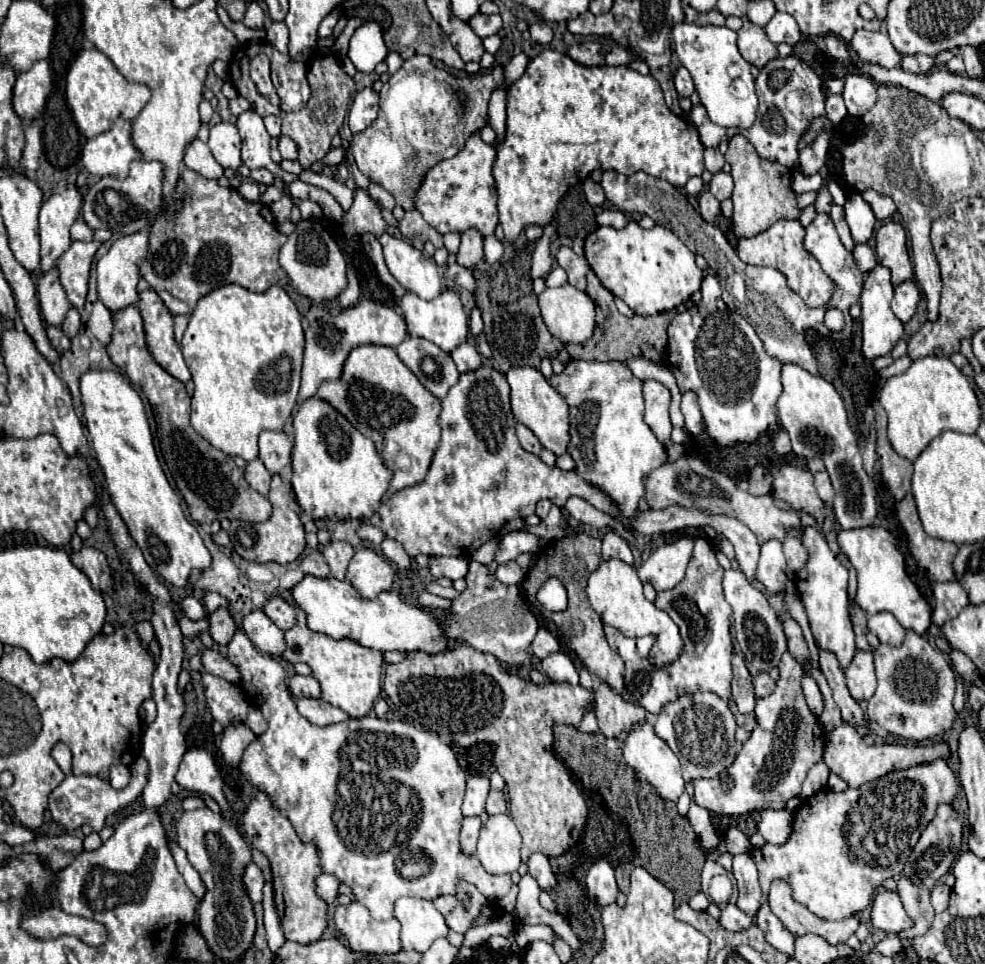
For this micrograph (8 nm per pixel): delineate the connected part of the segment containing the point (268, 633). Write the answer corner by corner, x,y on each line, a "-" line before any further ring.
255,610
243,618
243,630
253,646
265,654
279,656
285,650
283,632
265,616
263,610

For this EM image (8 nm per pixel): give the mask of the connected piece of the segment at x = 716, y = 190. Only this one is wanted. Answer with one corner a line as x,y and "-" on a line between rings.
723,170
721,172
715,172
713,178
711,178
711,182
709,182
709,192
719,202
731,198
731,192
733,192
733,178
731,178
731,174
725,174

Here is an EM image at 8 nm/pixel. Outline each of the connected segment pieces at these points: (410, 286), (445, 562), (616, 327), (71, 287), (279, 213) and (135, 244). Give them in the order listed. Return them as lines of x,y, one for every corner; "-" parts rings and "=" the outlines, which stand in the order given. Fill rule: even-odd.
393,234
379,236
379,242
389,272
405,290
419,294
423,300
433,300
443,290
437,264
433,258
425,256
423,250
=
431,556
429,558
429,572
433,574
435,580
439,578
449,578
449,580
457,580
457,578
465,578
467,574
467,560
465,558
443,558
443,556
=
589,272
587,274
587,294
593,298
595,306
597,306
597,326
595,326
595,334
589,342
585,342
583,346
579,344
567,344
567,350
571,354
571,358
585,358
585,360
619,360
619,362
625,362
627,358
631,356
641,356
641,344
643,342
649,342
655,346
655,336
661,336
665,334
665,326
673,320
675,316
675,310
671,312
661,312
661,314
655,314
655,316
639,316
639,314
633,314
631,318
629,316
623,316
619,314
619,310
615,308
613,304
613,298
611,298
611,292
605,290
603,286
595,286
595,282
599,282
599,278
595,276
595,272
=
75,240
67,252
63,252
57,260
59,278
63,288
67,290
67,298
75,308
81,308
87,298
87,282
95,252
99,250
101,242
79,242
=
281,198
281,200
277,200
277,202
271,204
271,214
275,216
275,220
279,224
283,224
289,218
291,208
293,208
293,200
291,198
=
145,226
141,232
133,236
123,236
117,242
113,242
111,250
97,262
97,294
99,300
111,310
123,310
125,306
133,306
139,302
139,292
137,292
137,282
141,278
141,264
147,258
147,236
149,236
149,226

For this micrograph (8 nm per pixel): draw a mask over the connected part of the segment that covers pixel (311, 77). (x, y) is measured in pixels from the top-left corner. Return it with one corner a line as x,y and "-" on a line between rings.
335,54
313,56
309,60
306,76
313,88
313,94
305,108
301,108
297,112
281,112
283,134
289,136
297,144
301,166
309,166
309,164
321,160
329,152
331,138
341,128
345,114
349,110
349,102
353,100
353,94
355,94
355,82
349,74
345,74
345,70
341,68

